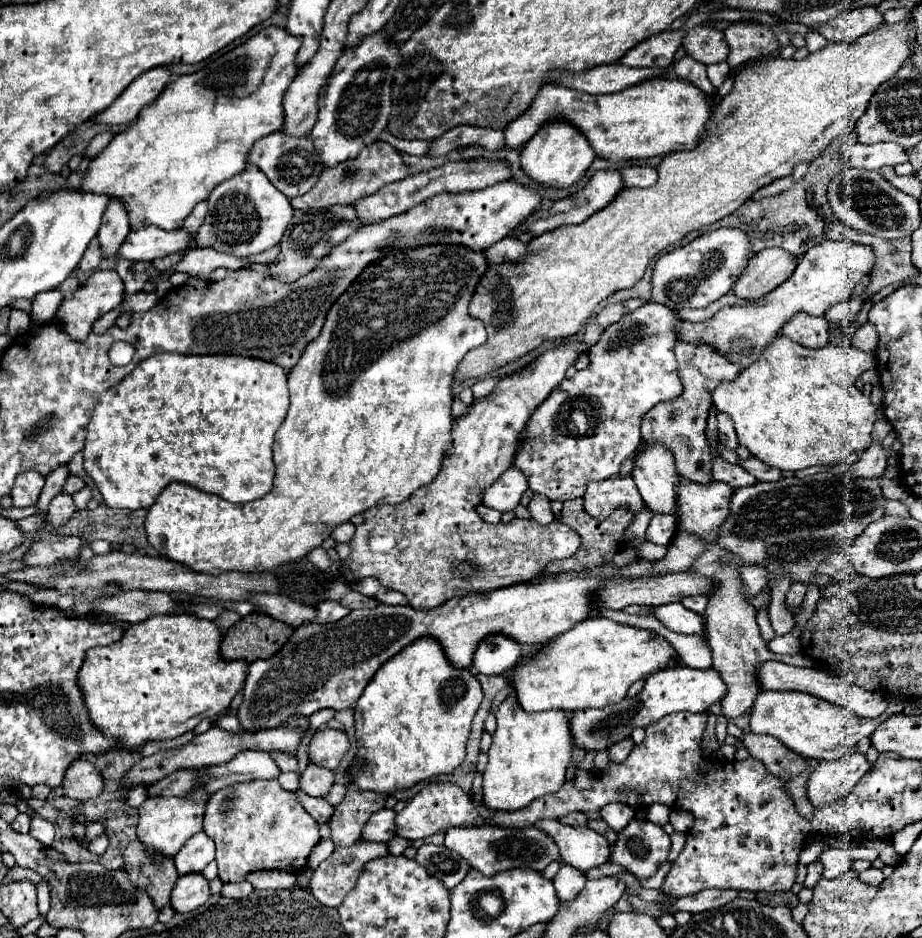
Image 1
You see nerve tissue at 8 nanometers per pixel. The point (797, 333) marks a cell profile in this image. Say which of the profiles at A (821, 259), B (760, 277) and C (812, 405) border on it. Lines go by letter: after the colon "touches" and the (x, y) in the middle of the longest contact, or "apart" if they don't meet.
A: touches (796, 313)
B: apart
C: touches (801, 344)

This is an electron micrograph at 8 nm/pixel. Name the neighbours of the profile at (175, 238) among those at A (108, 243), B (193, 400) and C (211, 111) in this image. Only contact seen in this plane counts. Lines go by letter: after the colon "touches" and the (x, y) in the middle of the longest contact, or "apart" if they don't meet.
A: touches (121, 242)
B: apart
C: touches (157, 227)

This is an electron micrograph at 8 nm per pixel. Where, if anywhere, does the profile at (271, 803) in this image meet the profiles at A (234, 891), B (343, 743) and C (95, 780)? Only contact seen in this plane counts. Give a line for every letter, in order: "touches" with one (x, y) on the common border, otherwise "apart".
A: touches (234, 882)
B: apart
C: apart

